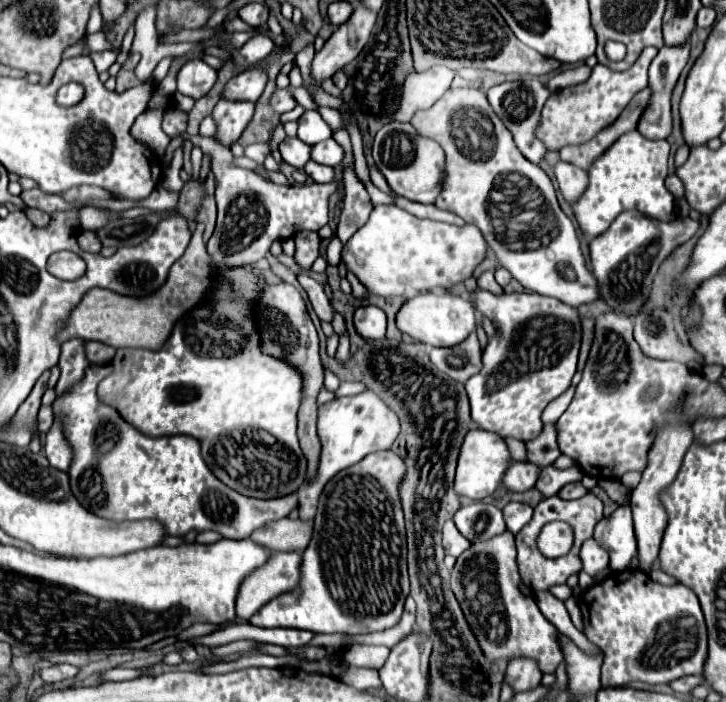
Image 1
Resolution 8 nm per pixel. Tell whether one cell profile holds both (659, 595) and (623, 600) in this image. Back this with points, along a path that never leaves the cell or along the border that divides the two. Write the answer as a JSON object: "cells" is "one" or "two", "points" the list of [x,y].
{"cells":"one","points":[[641,600]]}

